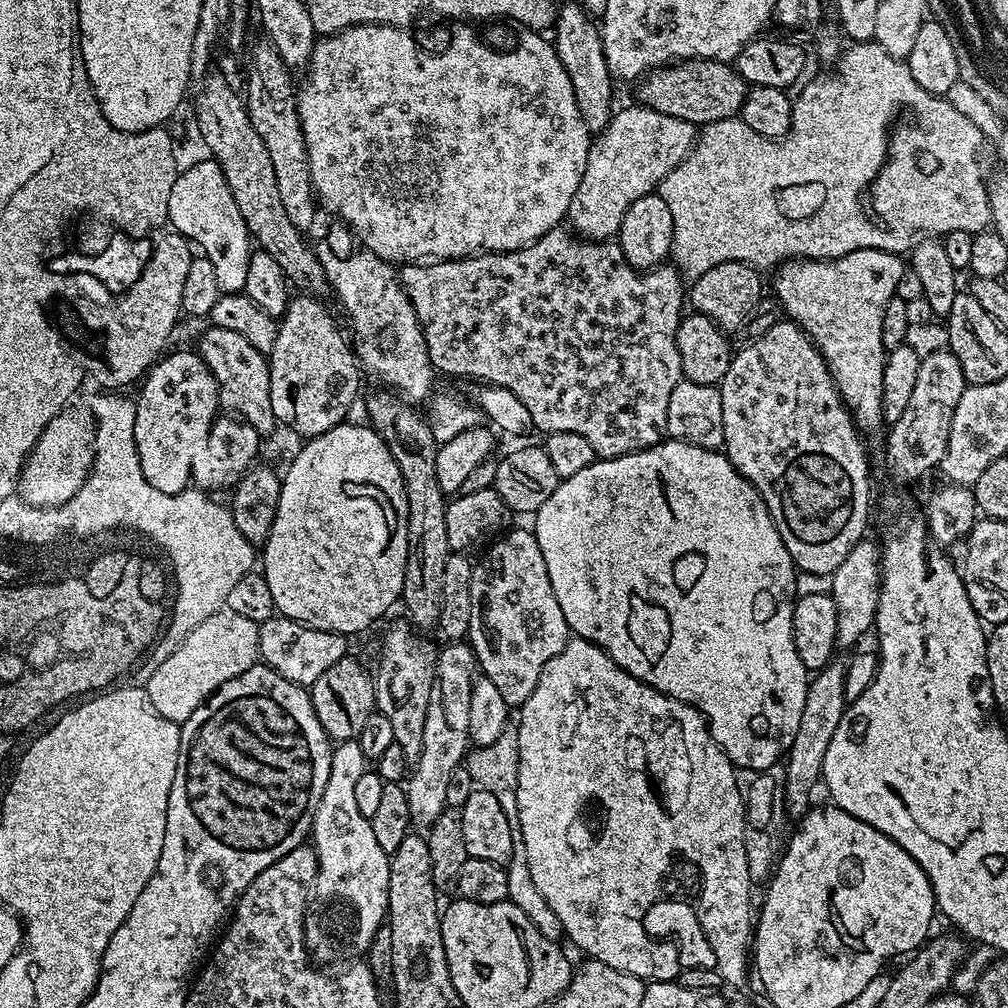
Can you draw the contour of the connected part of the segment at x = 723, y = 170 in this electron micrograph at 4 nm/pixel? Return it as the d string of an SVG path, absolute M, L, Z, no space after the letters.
M855 42L849 43L835 63L836 73L833 76L820 76L817 80L810 81L808 88L801 90L800 97L797 95L793 99L792 125L781 140L771 140L762 138L762 134L754 134L754 130L750 130L750 126L746 126L746 122L742 122L739 118L703 125L688 157L660 181L658 195L662 198L662 202L666 202L666 206L670 209L670 218L674 222L670 260L685 281L691 282L702 278L706 270L714 270L714 266L722 266L722 262L742 262L757 270L765 270L764 268L772 270L797 258L837 260L840 256L863 248L897 254L907 253L921 234L943 234L964 230L964 212L956 212L956 216L952 216L952 208L968 208L968 204L964 204L964 200L956 196L960 188L972 188L972 192L976 192L976 224L972 224L972 212L968 212L968 232L975 234L985 231L980 227L980 216L984 216L984 198L988 195L985 161L976 164L976 156L972 156L972 164L936 164L936 156L932 156L932 148L936 148L936 144L928 140L928 136L932 136L932 128L924 124L924 112L920 112L916 104L908 104L908 100L896 100L896 104L888 104L888 108L868 108L868 96L864 96L864 104L860 104L860 100L856 100L856 96L860 96L860 80L872 80L872 84L876 84L876 80L896 80L896 72L868 72L868 68L860 68L864 60L852 60L856 52L860 52L860 47Z

